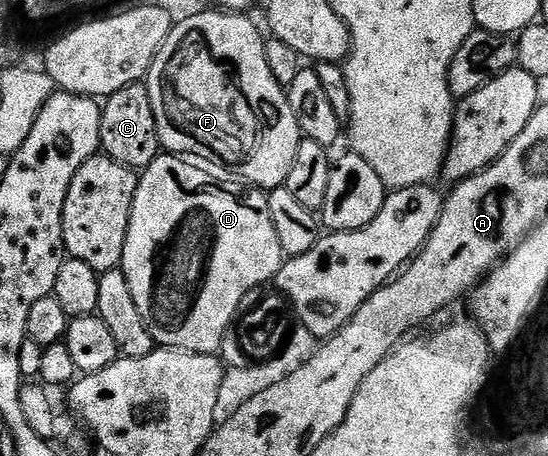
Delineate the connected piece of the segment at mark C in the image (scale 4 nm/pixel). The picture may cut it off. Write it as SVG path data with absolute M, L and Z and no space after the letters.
M146 83L130 84L106 97L101 108L101 130L99 142L102 151L126 168L142 170L161 155L161 145L157 134L157 122L153 106L149 102Z

